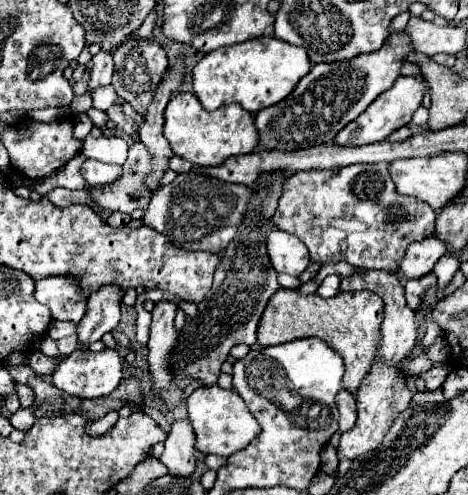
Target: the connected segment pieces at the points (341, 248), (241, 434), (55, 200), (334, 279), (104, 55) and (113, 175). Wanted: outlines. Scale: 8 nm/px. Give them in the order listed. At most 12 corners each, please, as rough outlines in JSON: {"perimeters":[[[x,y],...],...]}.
{"perimeters":[[[387,162],[291,174],[275,228],[311,262],[395,272],[435,232]],[[201,386],[187,412],[203,454],[243,450],[259,424],[235,390]],[[53,188],[47,194],[53,206],[95,204],[87,190]],[[327,276],[317,294],[323,298],[339,292],[339,276]],[[97,52],[89,90],[111,84],[113,56]],[[89,158],[81,164],[87,186],[103,186],[121,168]]]}

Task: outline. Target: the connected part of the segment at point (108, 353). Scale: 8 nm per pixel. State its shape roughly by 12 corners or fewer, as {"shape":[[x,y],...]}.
{"shape":[[75,350],[53,372],[59,390],[79,398],[119,386],[115,350]]}

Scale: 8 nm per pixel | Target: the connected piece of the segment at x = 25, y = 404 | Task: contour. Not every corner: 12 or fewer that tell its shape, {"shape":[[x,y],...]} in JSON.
{"shape":[[17,386],[21,408],[31,408],[35,394],[29,386]]}

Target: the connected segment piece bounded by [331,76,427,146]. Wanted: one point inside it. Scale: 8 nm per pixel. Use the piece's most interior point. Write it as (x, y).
(394, 109)

